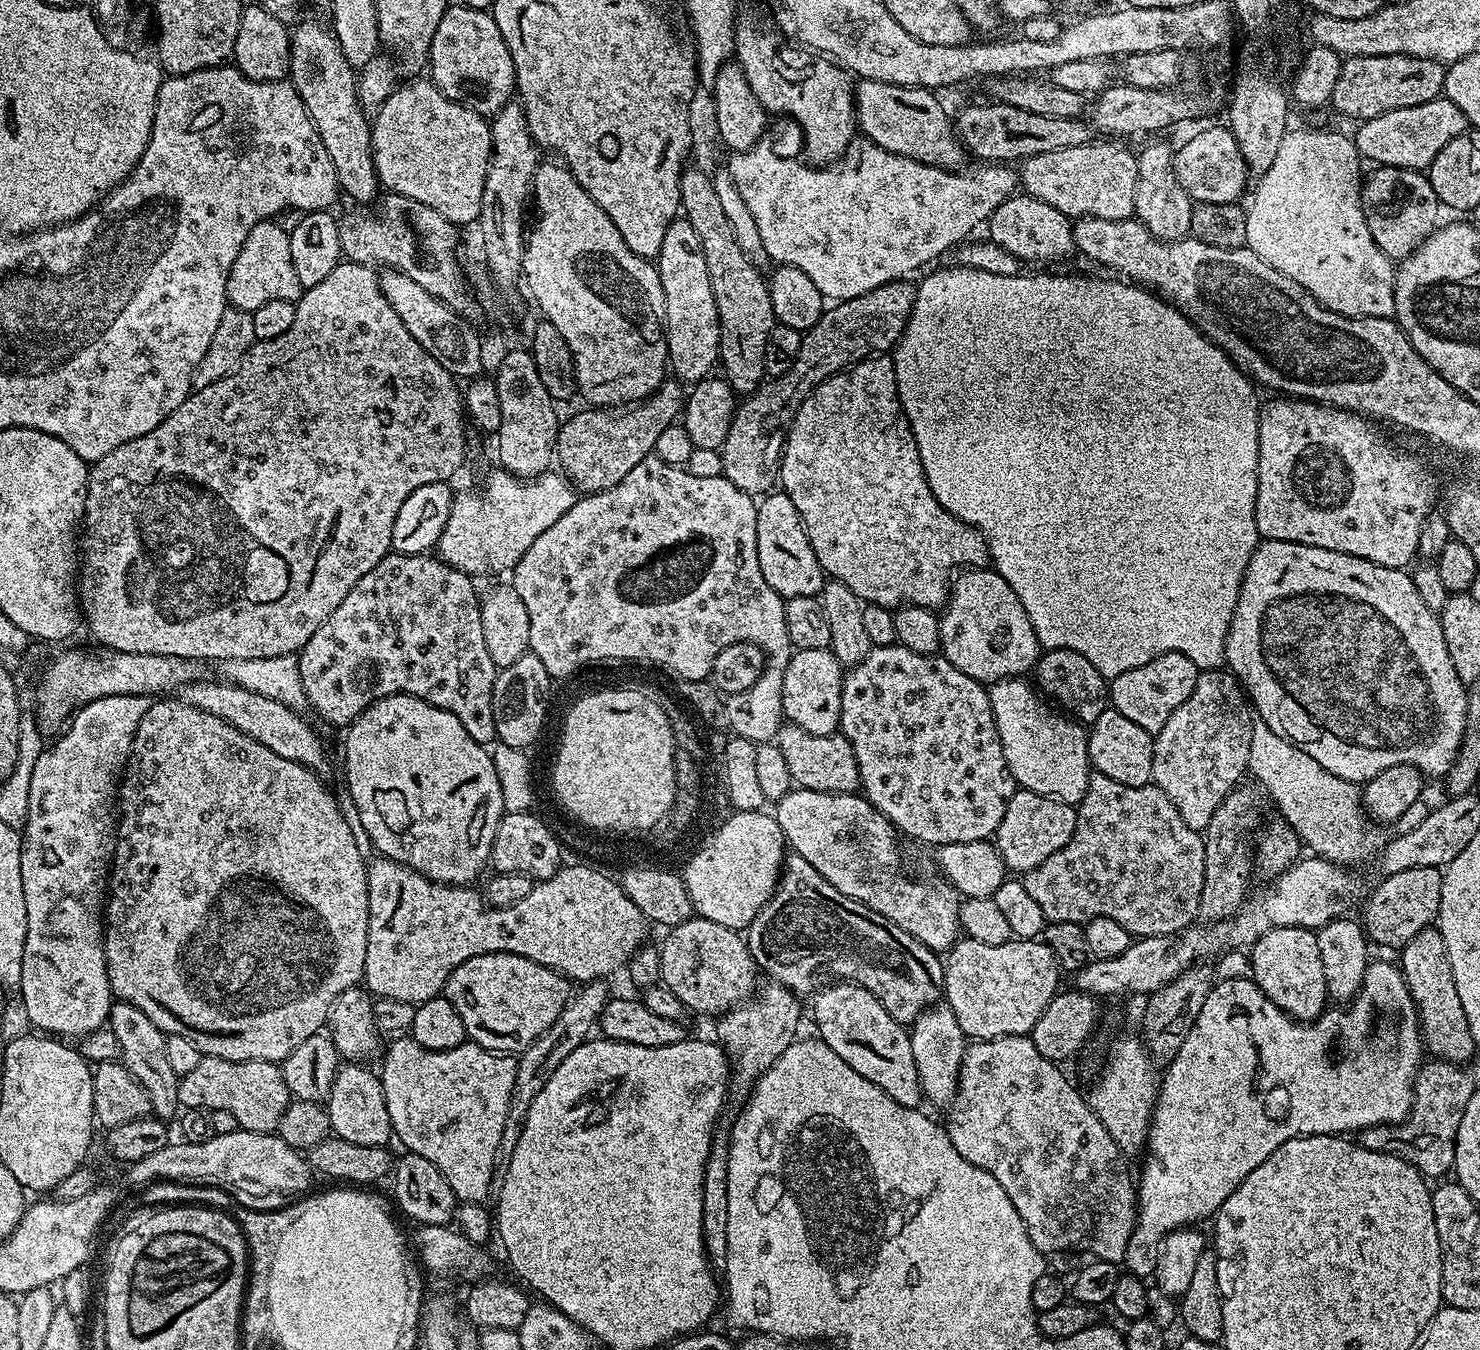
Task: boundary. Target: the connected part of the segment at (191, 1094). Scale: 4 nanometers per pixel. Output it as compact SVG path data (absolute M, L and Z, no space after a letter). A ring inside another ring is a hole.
M201 1055L198 1066L190 1070L190 1074L180 1077L178 1098L181 1105L188 1110L230 1110L234 1118L246 1132L275 1133L280 1126L282 1114L288 1109L290 1093L282 1078L280 1064L271 1060L227 1060L217 1056Z

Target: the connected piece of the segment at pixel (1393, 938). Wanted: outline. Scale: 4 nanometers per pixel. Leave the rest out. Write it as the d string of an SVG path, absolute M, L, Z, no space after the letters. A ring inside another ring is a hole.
M1439 868L1402 870L1402 874L1383 877L1364 904L1362 925L1367 939L1373 945L1381 944L1384 948L1400 950L1410 942L1410 938L1414 938L1414 934L1433 927L1440 915L1443 877Z

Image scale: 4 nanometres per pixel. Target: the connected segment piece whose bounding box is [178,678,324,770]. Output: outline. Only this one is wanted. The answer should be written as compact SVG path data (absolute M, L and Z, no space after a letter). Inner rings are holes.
M195 680L181 687L179 699L198 710L206 710L206 714L222 718L230 726L242 730L242 734L254 738L254 742L262 742L266 750L274 750L274 754L290 758L290 762L320 770L324 764L324 744L295 709L282 706L282 702L274 702L274 698L266 698L266 694L254 694L254 690L246 690L236 683L214 684L208 680Z

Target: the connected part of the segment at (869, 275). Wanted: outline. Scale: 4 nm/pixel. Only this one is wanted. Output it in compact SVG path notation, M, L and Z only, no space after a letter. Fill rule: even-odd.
M780 118L754 146L729 155L732 157L726 161L726 167L754 214L770 260L802 270L832 302L858 298L892 280L911 277L911 272L919 268L927 269L927 264L947 248L952 250L965 243L979 224L981 227L992 217L995 208L1018 192L1017 169L1004 162L980 166L971 176L968 170L936 168L887 152L867 138L857 139L834 166L813 166L801 159L801 152L800 127L791 119Z

